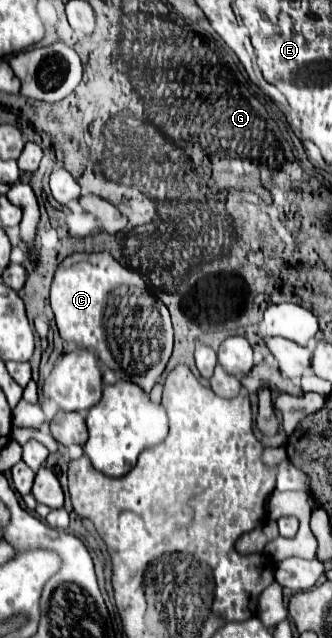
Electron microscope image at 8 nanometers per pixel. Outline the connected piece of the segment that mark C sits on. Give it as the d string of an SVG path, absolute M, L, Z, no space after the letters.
M109 252L71 254L59 264L55 272L55 278L51 284L51 308L63 340L75 342L77 346L93 350L111 370L117 372L121 380L129 380L141 386L145 392L151 392L151 388L157 384L157 380L161 378L171 358L173 326L171 326L167 306L149 294L147 284L143 282L141 276L137 278L131 270L123 268Z

